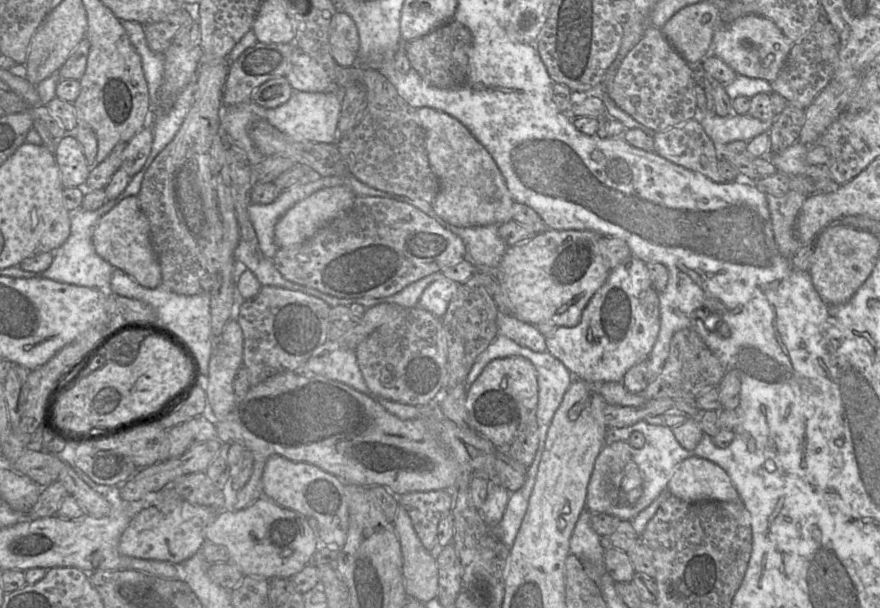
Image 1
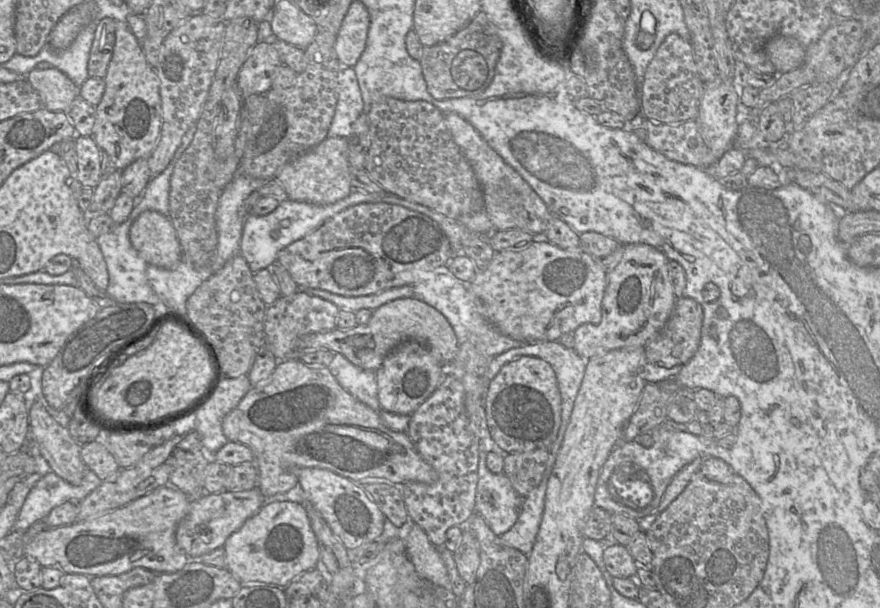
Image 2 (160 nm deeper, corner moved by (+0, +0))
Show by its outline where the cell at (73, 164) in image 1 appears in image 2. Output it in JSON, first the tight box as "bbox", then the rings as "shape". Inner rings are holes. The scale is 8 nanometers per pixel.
{"bbox":[74,136,102,188],"shape":[[[79,136],[74,139],[77,153],[78,180],[83,186],[95,188],[102,178],[101,149],[90,137]]]}

